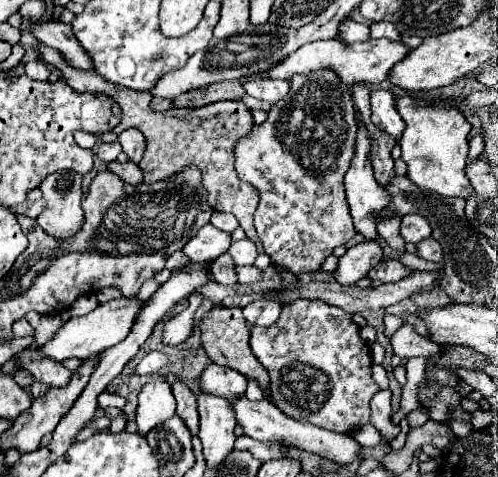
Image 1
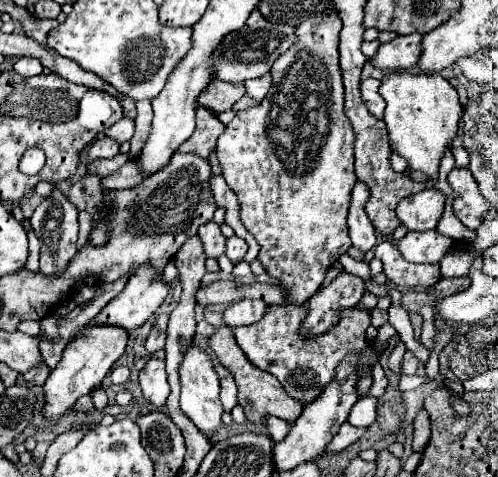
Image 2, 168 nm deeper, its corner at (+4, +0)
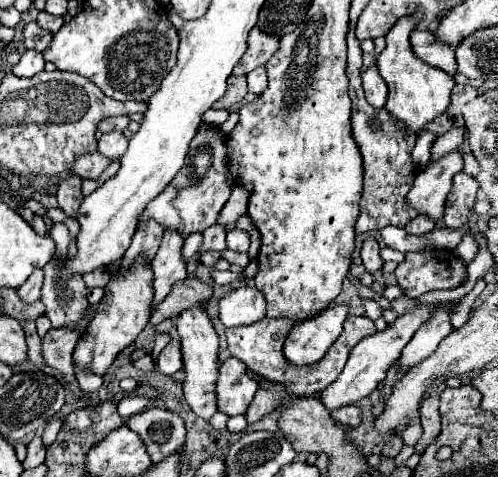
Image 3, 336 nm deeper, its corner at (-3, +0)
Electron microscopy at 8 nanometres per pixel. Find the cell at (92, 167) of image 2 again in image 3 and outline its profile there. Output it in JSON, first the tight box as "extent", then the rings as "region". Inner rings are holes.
{"extent":[71,153,111,179],"region":[[[89,153],[89,155],[81,155],[75,161],[75,167],[71,169],[75,175],[79,175],[81,179],[97,179],[107,167],[109,167],[111,159],[99,155],[99,153]]]}

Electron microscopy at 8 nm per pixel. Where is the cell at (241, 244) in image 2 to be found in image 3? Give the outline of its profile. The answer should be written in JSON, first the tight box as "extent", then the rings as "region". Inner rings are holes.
{"extent":[227,229,249,253],"region":[[[231,229],[227,231],[227,247],[239,253],[247,253],[249,249],[249,235],[241,229]]]}

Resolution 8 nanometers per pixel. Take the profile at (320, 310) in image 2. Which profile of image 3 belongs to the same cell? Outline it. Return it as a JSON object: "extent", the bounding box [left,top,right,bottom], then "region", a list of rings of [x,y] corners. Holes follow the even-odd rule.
{"extent":[283,303,349,365],"region":[[[331,303],[323,313],[297,321],[283,347],[287,359],[299,365],[319,361],[339,339],[347,313],[349,307],[345,303]]]}

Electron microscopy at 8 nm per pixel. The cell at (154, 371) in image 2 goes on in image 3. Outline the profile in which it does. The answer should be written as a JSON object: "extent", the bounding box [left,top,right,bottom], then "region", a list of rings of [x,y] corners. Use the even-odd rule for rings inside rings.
{"extent":[157,339,183,375],"region":[[[173,339],[157,357],[157,369],[163,375],[173,375],[183,367],[181,363],[181,351],[179,351],[179,341]]]}

